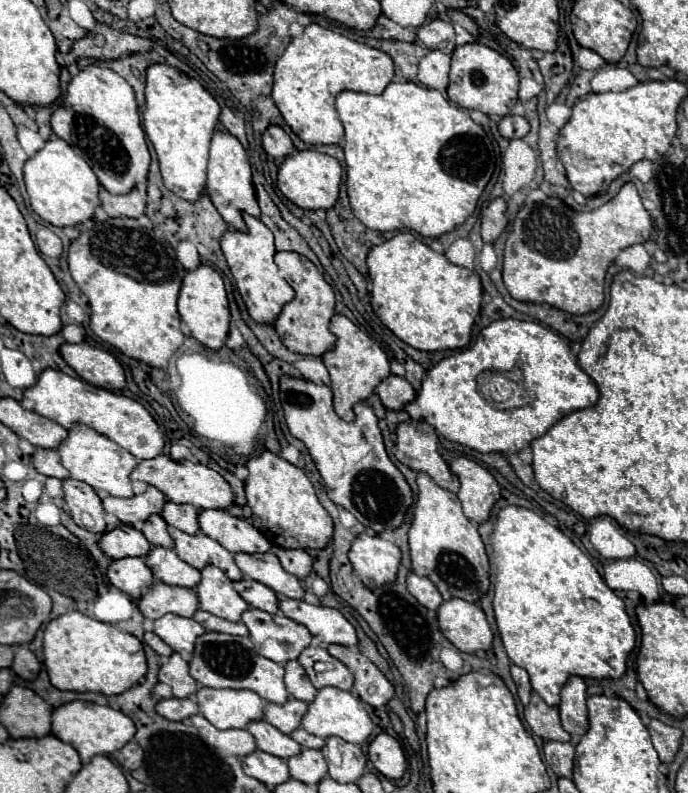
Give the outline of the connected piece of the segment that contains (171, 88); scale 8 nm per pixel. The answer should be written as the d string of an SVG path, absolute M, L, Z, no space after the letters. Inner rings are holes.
M149 64L145 78L145 112L143 130L153 144L167 190L195 202L207 180L209 142L219 122L219 104L193 78L167 64Z

